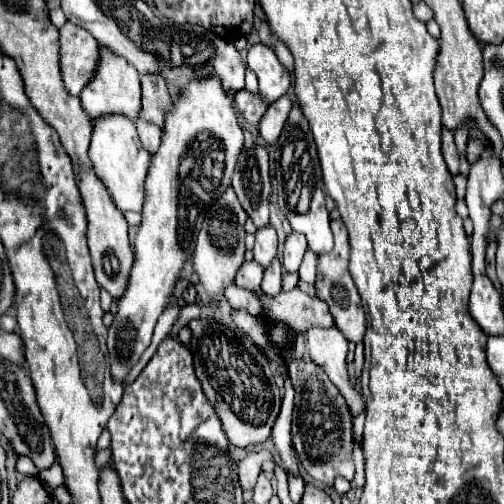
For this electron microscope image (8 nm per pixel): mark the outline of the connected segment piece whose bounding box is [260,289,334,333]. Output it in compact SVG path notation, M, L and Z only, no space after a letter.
M300 289L280 291L274 297L262 295L260 303L262 303L262 309L270 317L276 317L276 319L288 323L288 327L296 333L302 333L302 323L312 323L312 325L318 323L320 327L334 325L326 303L302 293Z

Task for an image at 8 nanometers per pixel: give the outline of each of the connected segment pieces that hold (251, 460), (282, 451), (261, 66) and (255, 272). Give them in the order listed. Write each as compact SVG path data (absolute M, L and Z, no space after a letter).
M248 451L246 457L238 461L238 477L240 477L242 489L252 489L254 481L258 479L258 473L262 471L260 469L262 461L264 461L262 451Z
M286 379L286 393L284 393L284 399L282 399L282 409L280 409L280 415L272 427L272 443L276 447L276 453L278 457L282 459L282 465L288 473L294 473L298 475L298 457L296 457L296 451L292 447L292 441L290 441L290 419L292 419L292 407L294 407L294 389L290 385L290 379Z
M262 43L252 45L246 61L248 67L256 73L260 81L260 93L268 103L274 103L274 99L280 99L288 91L292 77L288 69L278 61L272 47L266 47Z
M244 261L242 267L238 269L236 277L234 277L234 283L238 287L246 287L246 289L254 291L256 287L260 287L262 273L264 273L264 269L256 261Z

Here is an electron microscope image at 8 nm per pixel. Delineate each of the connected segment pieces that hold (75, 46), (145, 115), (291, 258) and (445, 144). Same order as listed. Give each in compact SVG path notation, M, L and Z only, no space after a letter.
M66 21L60 29L60 59L66 89L80 95L98 69L100 47L90 31Z
M142 75L142 115L140 119L162 127L166 107L172 103L166 81L160 75Z
M292 231L292 233L286 237L286 243L284 243L284 261L282 261L282 263L284 263L284 269L286 269L288 273L298 271L298 269L300 269L300 263L302 263L302 259L304 259L304 255L306 255L306 251L308 251L306 237Z
M450 129L442 131L442 153L444 153L444 161L448 165L448 171L452 175L458 175L458 171L460 171L460 153L454 145L454 137L452 137Z

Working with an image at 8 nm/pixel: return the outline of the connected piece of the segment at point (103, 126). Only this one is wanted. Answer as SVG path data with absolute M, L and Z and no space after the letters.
M120 115L102 117L94 125L92 143L88 149L88 157L92 161L92 167L96 171L96 177L104 183L112 203L122 211L138 211L142 213L144 199L146 199L146 173L150 163L150 153L142 147L136 125L128 119L122 119Z

